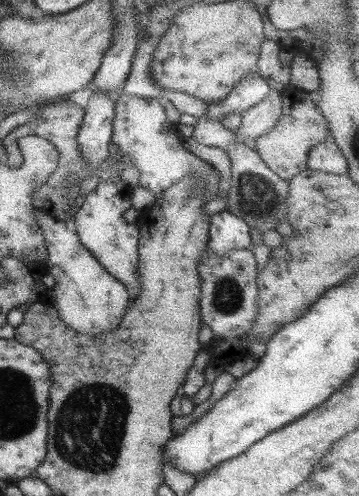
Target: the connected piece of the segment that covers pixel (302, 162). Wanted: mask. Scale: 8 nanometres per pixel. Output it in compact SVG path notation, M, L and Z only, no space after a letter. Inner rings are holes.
M297 94L287 104L283 100L283 112L281 112L277 122L267 132L256 136L254 148L265 165L277 176L289 181L306 169L309 149L323 142L328 133L326 120L321 116L315 103L307 100L307 98L303 98L301 94Z

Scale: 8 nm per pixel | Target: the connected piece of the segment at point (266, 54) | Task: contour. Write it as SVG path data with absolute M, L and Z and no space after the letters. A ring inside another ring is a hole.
M264 39L259 46L259 56L256 62L259 75L266 80L271 89L278 92L290 82L290 65L279 61L279 52L277 43Z

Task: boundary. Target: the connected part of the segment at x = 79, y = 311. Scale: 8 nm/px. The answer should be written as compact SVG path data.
M37 210L34 215L44 236L44 245L48 252L43 272L54 278L55 284L45 292L44 300L57 313L64 325L78 332L93 336L102 332L111 332L120 326L122 316L129 307L131 294L126 288L107 274L94 256L79 242L78 236L69 231L60 218L47 216Z

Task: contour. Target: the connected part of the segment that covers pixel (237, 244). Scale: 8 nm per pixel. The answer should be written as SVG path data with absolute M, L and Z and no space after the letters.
M225 211L209 217L208 248L215 254L228 250L247 249L252 244L252 231L240 218Z

